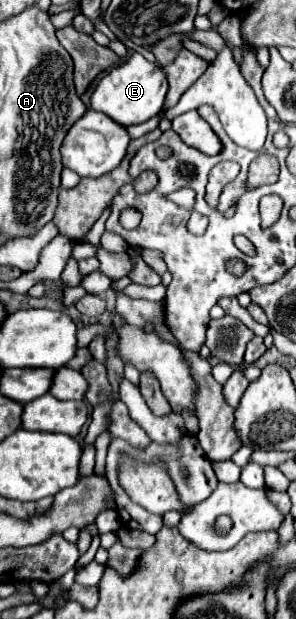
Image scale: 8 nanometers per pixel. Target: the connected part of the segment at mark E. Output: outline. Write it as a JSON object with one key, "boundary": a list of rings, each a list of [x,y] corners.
{"boundary":[[[134,52],[122,66],[112,68],[98,82],[96,90],[90,96],[90,106],[92,106],[92,110],[110,116],[116,124],[128,128],[132,124],[142,124],[142,122],[154,118],[164,106],[166,92],[168,92],[168,82],[164,78],[162,66],[152,64],[144,56]]]}

